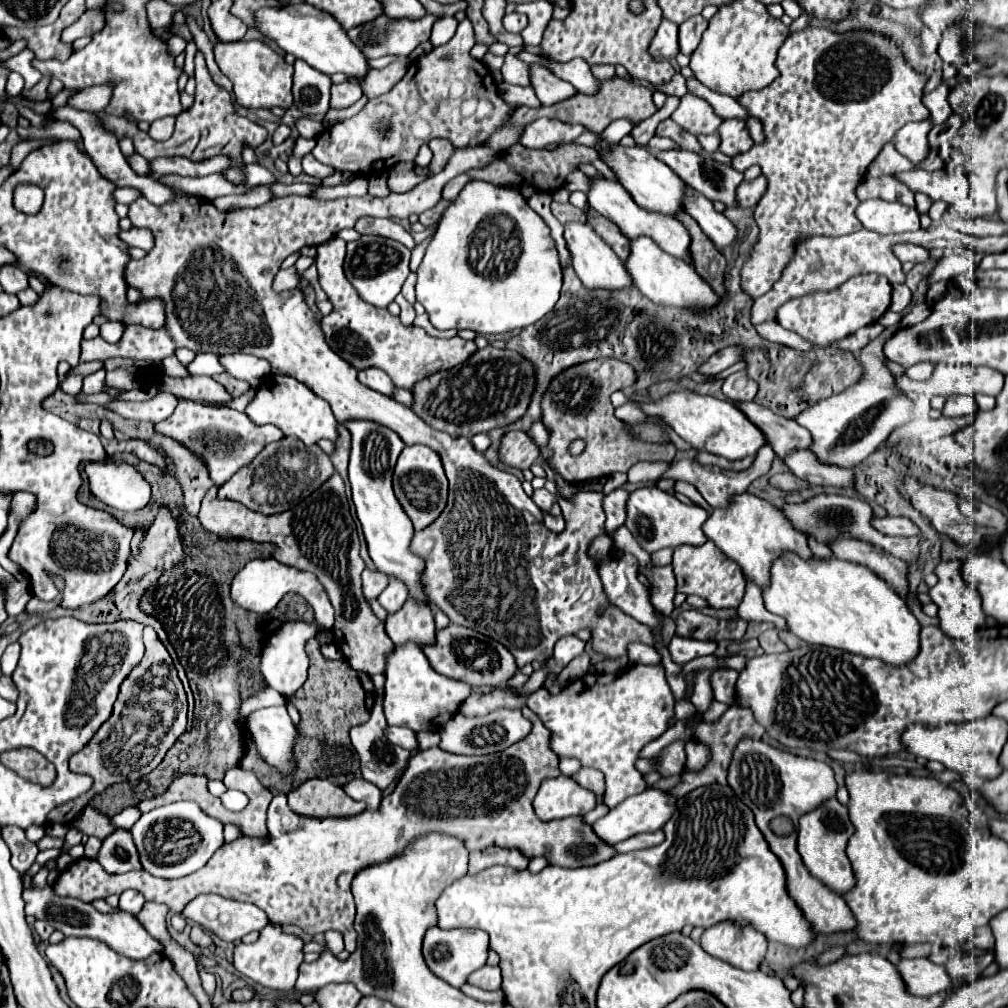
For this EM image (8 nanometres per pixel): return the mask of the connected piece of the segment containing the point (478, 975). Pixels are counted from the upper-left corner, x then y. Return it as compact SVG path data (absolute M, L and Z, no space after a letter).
M485 965L481 967L479 971L471 973L469 975L469 985L475 985L475 987L481 987L485 991L501 991L501 971L499 967L491 967L491 965Z

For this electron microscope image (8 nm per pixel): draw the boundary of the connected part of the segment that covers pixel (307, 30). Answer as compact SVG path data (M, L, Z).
M309 3L299 5L287 5L281 9L275 7L261 7L255 11L255 29L277 43L279 49L285 53L295 55L297 59L303 59L313 69L333 75L333 73L347 73L347 75L365 75L367 73L367 59L363 59L363 53L351 43L343 27L337 25L337 20L327 11L319 11L317 7Z

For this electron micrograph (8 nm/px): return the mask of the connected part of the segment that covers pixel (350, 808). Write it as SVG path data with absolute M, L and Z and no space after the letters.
M309 779L301 783L301 791L293 793L293 811L307 817L349 817L363 809L367 805L353 801L327 779Z

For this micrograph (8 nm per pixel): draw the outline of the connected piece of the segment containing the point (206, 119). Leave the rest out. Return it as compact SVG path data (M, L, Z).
M197 51L195 55L195 79L197 79L197 89L195 89L195 101L191 105L191 109L183 111L179 117L177 117L177 123L175 123L175 133L169 141L165 143L159 143L159 141L153 141L147 133L143 133L137 123L129 123L127 119L121 119L121 117L111 117L111 115L105 115L105 113L99 113L99 117L105 121L105 125L109 129L113 129L118 140L121 137L131 137L133 143L135 143L135 151L139 155L143 155L145 159L155 159L155 157L187 157L191 161L205 161L205 159L211 159L215 155L225 155L231 159L231 165L221 171L223 177L227 181L231 181L233 185L245 185L245 173L243 173L243 167L245 167L245 161L243 161L243 147L251 147L251 149L257 149L265 139L267 139L267 129L263 125L257 125L255 121L247 119L247 117L241 117L235 113L233 109L233 103L231 103L231 97L229 97L229 91L225 91L223 87L219 87L211 75L209 75L209 69L205 65L205 57L201 51Z

